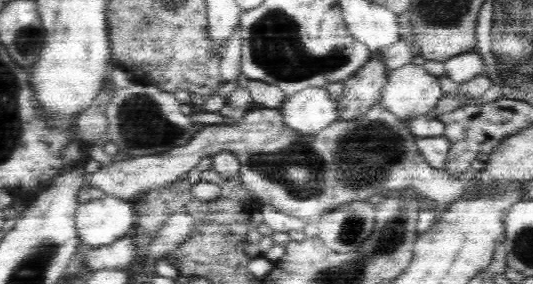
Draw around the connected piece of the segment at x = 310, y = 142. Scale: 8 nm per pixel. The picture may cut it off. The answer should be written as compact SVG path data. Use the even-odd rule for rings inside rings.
M379 104L371 106L367 112L361 114L359 117L351 118L351 120L339 119L337 121L333 121L331 124L328 124L325 128L323 128L323 130L320 130L318 133L312 135L303 135L291 127L283 126L283 124L281 124L281 110L279 110L279 108L263 108L260 106L255 107L257 107L257 110L255 110L255 112L251 112L251 114L247 116L247 120L245 120L241 126L225 126L225 124L215 124L215 126L205 125L192 135L191 140L188 140L186 145L178 145L175 148L168 149L167 152L159 153L158 155L140 156L124 161L117 161L105 169L100 169L99 172L93 172L93 174L85 175L85 183L90 185L91 188L99 188L99 190L102 190L105 195L122 197L123 200L131 201L139 198L139 196L142 196L143 194L148 193L152 189L166 187L173 181L179 180L180 177L186 177L188 172L190 172L194 167L197 167L199 160L201 160L203 156L213 156L214 154L217 154L217 152L227 151L232 152L232 154L239 159L239 176L241 176L242 182L246 189L251 191L254 199L260 199L263 204L269 204L273 206L273 208L283 210L283 212L287 212L287 214L291 214L291 216L297 216L297 218L303 218L303 210L307 210L307 212L311 210L311 214L319 214L319 212L323 212L321 208L325 208L325 206L327 206L327 208L337 208L339 204L345 204L345 202L353 202L353 200L367 200L369 196L379 194L381 190L410 189L411 191L417 191L423 197L430 198L431 200L437 202L441 210L447 209L451 206L451 204L457 203L461 198L465 198L466 195L486 194L487 192L487 188L482 185L482 181L479 181L477 172L470 170L469 172L461 174L451 174L447 173L443 169L435 169L431 167L425 158L423 158L423 155L419 152L418 144L415 143L418 136L412 133L410 127L403 123L403 120L399 119L399 117L397 117L394 113L391 113ZM311 196L319 196L319 200L321 200L321 204L323 204L323 206L311 204Z

